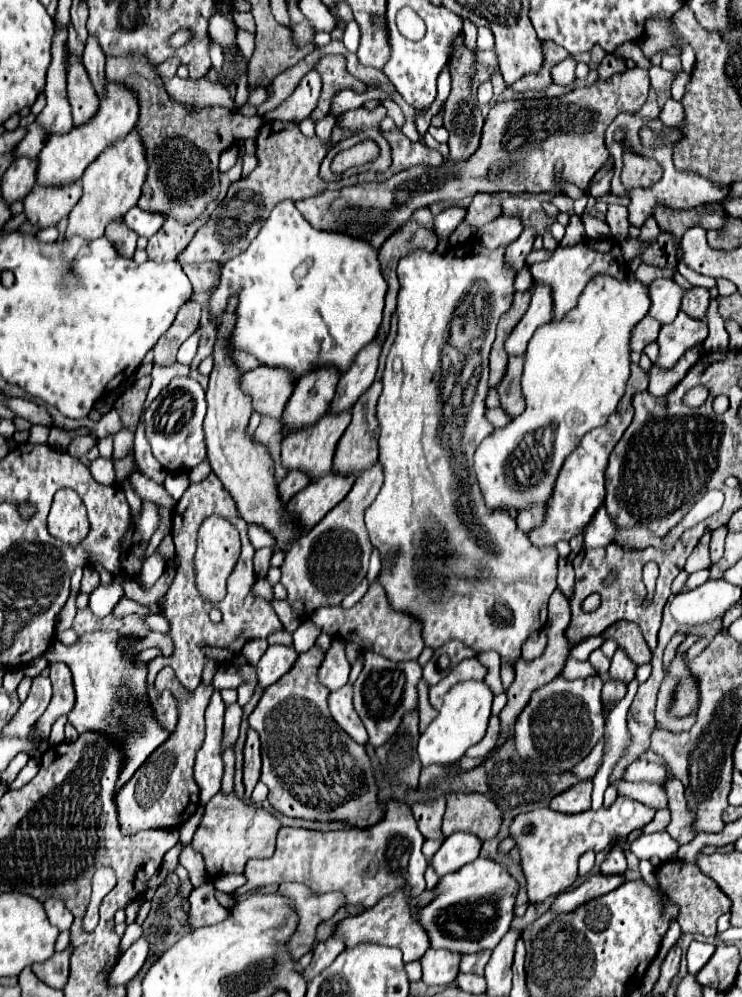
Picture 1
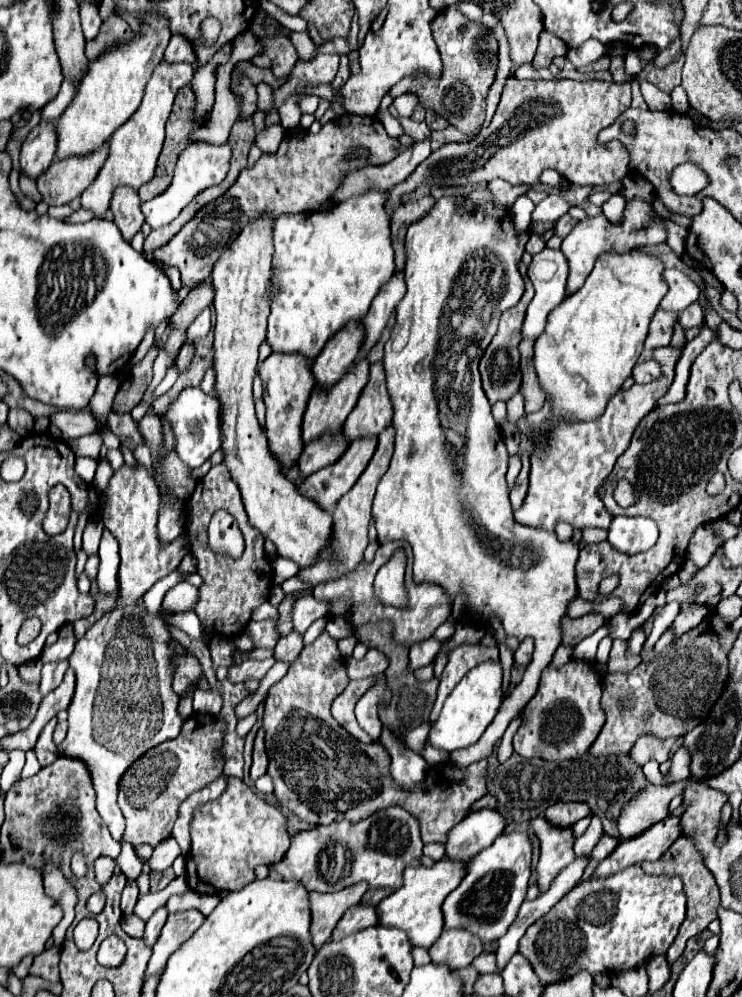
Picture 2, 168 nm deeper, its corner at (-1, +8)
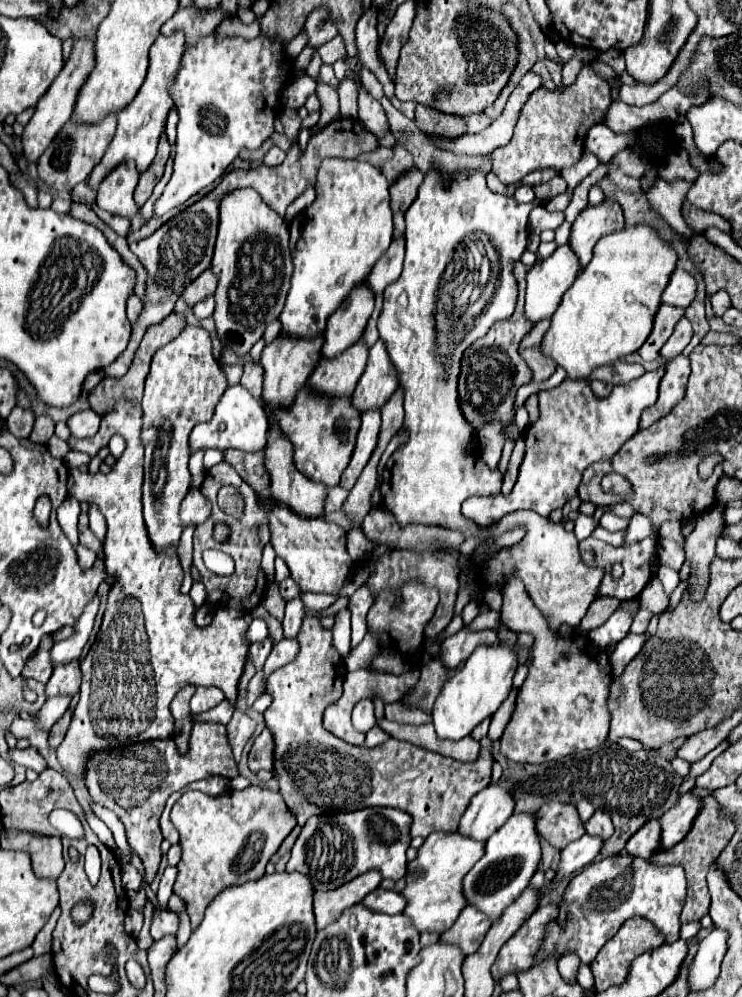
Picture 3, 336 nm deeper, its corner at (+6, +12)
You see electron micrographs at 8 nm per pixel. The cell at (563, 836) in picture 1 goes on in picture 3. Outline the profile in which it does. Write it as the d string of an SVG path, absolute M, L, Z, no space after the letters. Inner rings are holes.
M651 820L647 822L629 842L627 842L627 852L631 856L639 856L639 858L651 858L653 854L657 854L661 848L659 848L659 834L661 834L661 828L659 828L659 822Z

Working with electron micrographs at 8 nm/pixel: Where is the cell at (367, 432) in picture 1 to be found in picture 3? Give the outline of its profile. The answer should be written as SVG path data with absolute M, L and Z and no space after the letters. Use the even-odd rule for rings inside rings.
M377 340L373 348L369 350L367 368L351 396L353 406L359 412L381 408L391 398L391 394L397 390L397 386L399 386L399 376L395 372L395 366L391 364L387 356L385 344Z

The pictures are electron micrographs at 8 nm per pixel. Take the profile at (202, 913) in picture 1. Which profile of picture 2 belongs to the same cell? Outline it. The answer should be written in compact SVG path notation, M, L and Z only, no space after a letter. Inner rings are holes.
M186 910L186 912L170 914L164 928L162 928L162 934L160 934L158 942L154 944L154 952L152 952L152 958L148 962L144 980L148 980L150 976L156 976L158 972L162 972L162 968L166 966L168 956L184 940L188 940L204 920L206 920L206 916L200 910Z

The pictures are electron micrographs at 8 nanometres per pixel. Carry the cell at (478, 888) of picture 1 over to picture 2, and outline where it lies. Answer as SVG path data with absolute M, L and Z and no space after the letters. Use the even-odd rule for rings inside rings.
M512 832L498 836L492 846L468 860L466 876L442 904L444 928L466 928L474 932L474 936L480 936L484 946L504 936L514 922L520 904L524 902L530 878L530 858L532 844L528 836L522 832Z

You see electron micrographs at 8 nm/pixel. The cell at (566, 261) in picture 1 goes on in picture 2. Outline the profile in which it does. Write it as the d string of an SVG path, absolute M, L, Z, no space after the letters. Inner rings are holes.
M642 200L628 202L622 224L612 224L606 220L606 216L596 216L596 218L588 218L584 222L578 222L562 242L562 254L566 256L566 262L570 268L568 282L566 282L566 296L572 296L584 284L586 276L594 268L594 262L600 254L604 254L604 252L624 254L628 250L646 246L648 240L656 240L656 244L666 242L664 226L652 222L652 204L650 202L642 202Z

